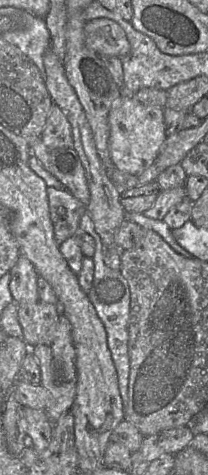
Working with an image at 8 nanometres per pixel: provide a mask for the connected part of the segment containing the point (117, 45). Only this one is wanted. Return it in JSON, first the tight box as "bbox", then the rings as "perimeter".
{"bbox":[84,18,130,57],"perimeter":[[[96,18],[84,25],[85,44],[97,55],[123,57],[130,51],[130,43],[123,28],[114,20]]]}

